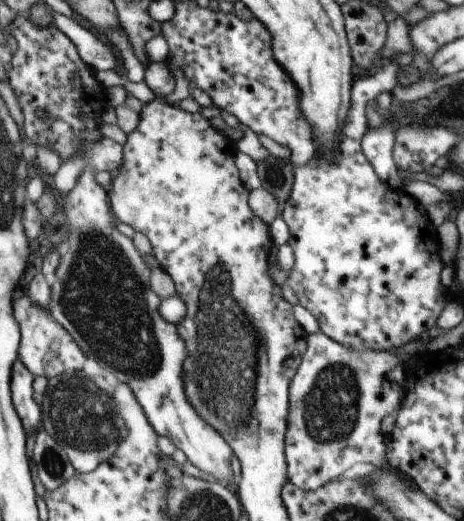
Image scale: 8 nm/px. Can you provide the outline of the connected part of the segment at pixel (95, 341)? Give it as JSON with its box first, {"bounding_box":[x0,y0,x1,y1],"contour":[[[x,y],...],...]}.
{"bounding_box":[50,170,236,487],"contour":[[[86,170],[80,176],[78,184],[67,195],[62,196],[65,232],[68,232],[70,238],[63,243],[65,248],[57,266],[56,282],[50,285],[50,312],[72,334],[72,338],[87,356],[99,364],[103,374],[124,383],[132,391],[159,437],[168,438],[192,466],[213,476],[216,483],[235,487],[232,460],[236,460],[236,454],[232,452],[228,442],[188,404],[184,396],[182,362],[186,358],[186,346],[176,332],[178,324],[164,320],[160,314],[161,299],[148,288],[150,268],[134,248],[132,240],[124,236],[124,232],[120,232],[120,221],[116,220],[111,204],[112,192],[104,188],[104,184],[98,184],[95,175],[94,170]]]}

